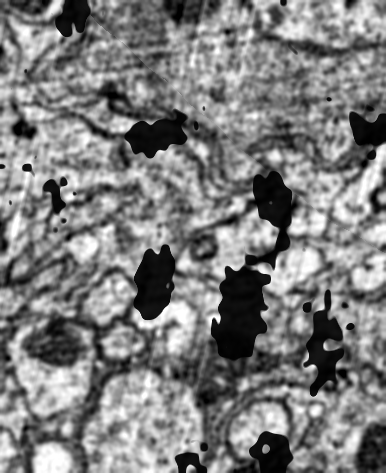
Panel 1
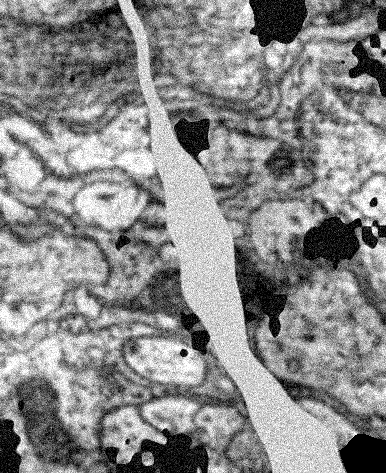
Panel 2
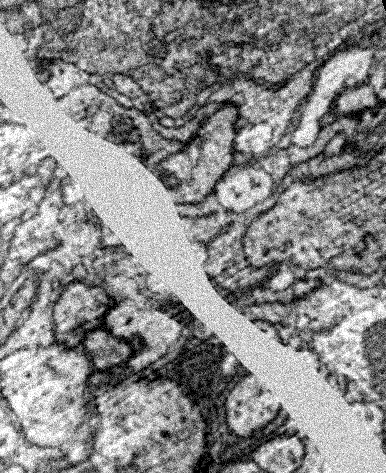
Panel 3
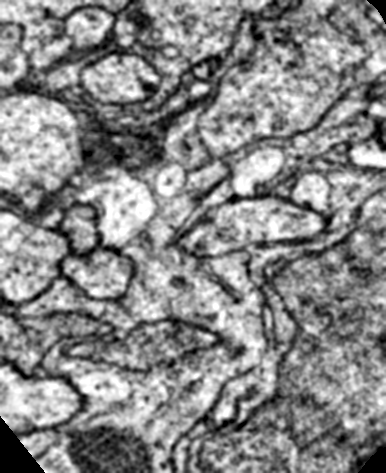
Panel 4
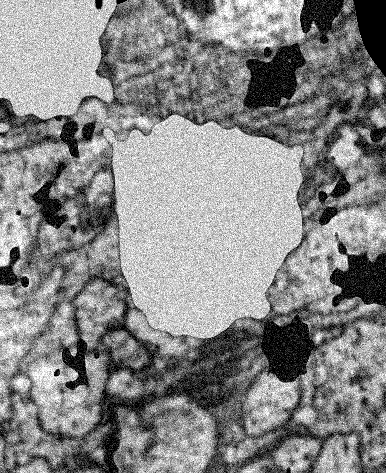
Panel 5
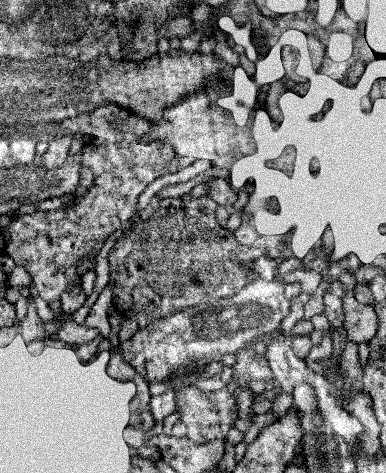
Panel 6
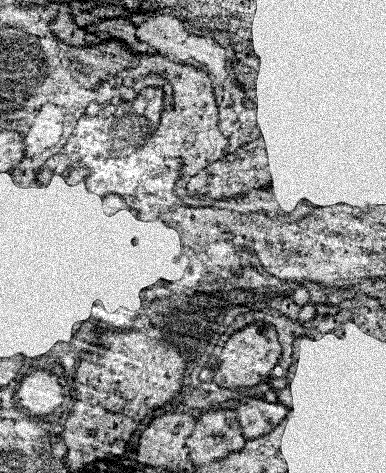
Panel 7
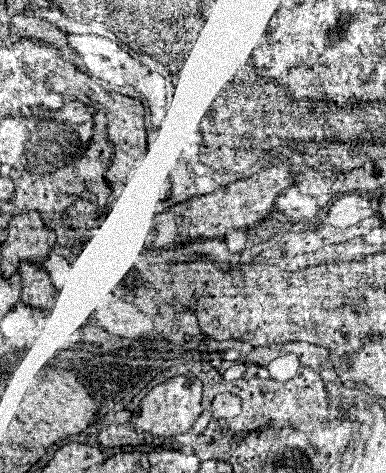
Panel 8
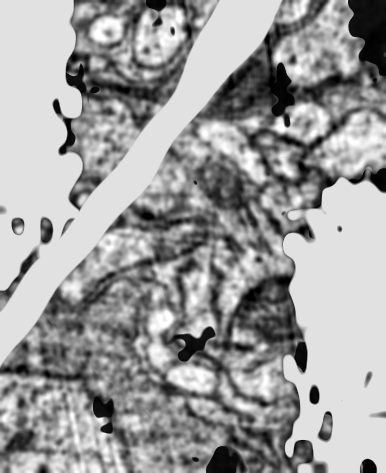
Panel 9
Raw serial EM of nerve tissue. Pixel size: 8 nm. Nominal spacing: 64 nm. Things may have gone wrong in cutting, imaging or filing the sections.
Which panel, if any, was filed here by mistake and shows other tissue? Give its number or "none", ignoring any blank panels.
6

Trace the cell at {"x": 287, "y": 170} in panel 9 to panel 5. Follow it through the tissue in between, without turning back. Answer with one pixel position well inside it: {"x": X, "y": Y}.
{"x": 126, "y": 352}

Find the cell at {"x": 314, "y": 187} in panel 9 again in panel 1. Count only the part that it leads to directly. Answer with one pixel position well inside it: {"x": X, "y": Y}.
{"x": 110, "y": 299}

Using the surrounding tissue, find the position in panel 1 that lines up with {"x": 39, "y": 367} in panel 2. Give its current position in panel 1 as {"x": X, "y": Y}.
{"x": 372, "y": 418}

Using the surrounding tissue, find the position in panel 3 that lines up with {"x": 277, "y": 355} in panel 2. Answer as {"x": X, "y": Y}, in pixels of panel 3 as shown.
{"x": 194, "y": 438}

